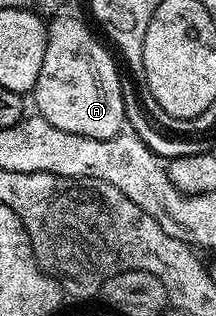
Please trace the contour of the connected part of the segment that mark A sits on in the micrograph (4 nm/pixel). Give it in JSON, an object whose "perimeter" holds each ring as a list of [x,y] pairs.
{"perimeter":[[[52,16],[47,26],[45,63],[41,63],[41,75],[37,75],[33,90],[38,116],[53,123],[57,131],[69,131],[89,139],[118,137],[125,129],[123,93],[119,90],[115,65],[107,54],[108,46],[87,30],[85,22],[63,16]]]}

